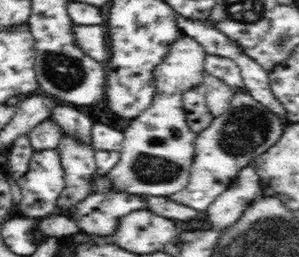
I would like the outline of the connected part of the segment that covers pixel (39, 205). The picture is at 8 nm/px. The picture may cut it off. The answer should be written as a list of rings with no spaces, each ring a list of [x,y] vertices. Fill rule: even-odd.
[[[58,149],[34,152],[28,172],[17,183],[22,193],[20,215],[38,220],[58,215],[57,202],[65,187],[63,174]]]

